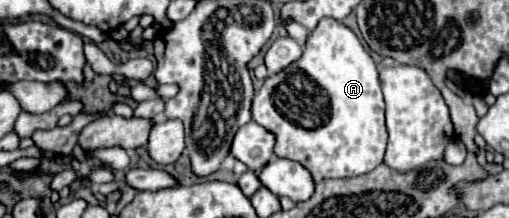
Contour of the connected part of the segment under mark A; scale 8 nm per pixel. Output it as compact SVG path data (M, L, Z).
M322 19L310 33L296 65L268 75L252 101L252 117L276 133L274 153L302 163L316 183L376 169L388 141L376 63L350 29L332 19Z

